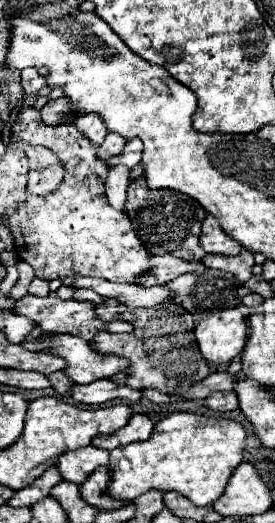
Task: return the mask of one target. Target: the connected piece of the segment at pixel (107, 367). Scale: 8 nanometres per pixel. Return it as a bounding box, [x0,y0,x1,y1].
[46,334,130,384]

